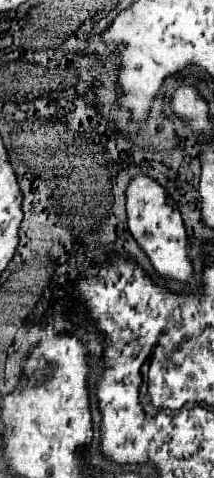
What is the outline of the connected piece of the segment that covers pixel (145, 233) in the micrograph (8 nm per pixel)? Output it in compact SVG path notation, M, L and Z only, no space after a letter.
M145 175L135 177L127 187L127 217L129 217L129 233L149 257L155 273L185 285L187 279L193 277L195 269L187 253L189 241L187 241L181 213L171 205L167 191L151 177Z

